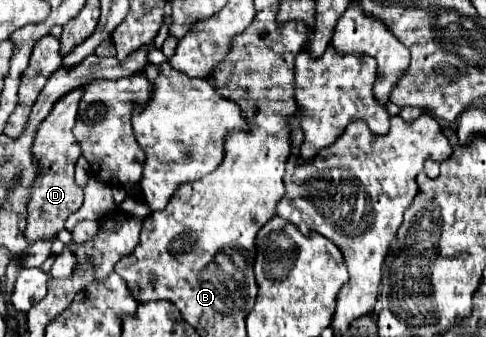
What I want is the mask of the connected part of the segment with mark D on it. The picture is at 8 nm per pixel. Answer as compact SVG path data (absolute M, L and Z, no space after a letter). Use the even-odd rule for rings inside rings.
M86 86L74 88L68 94L64 94L48 114L48 118L40 124L34 140L34 154L38 154L40 170L34 180L34 190L30 198L30 214L26 224L26 238L30 242L36 242L38 238L50 238L50 234L56 234L64 228L66 218L76 212L82 206L82 188L74 184L74 164L80 156L78 142L72 134L76 114L78 114L78 102L84 94Z

